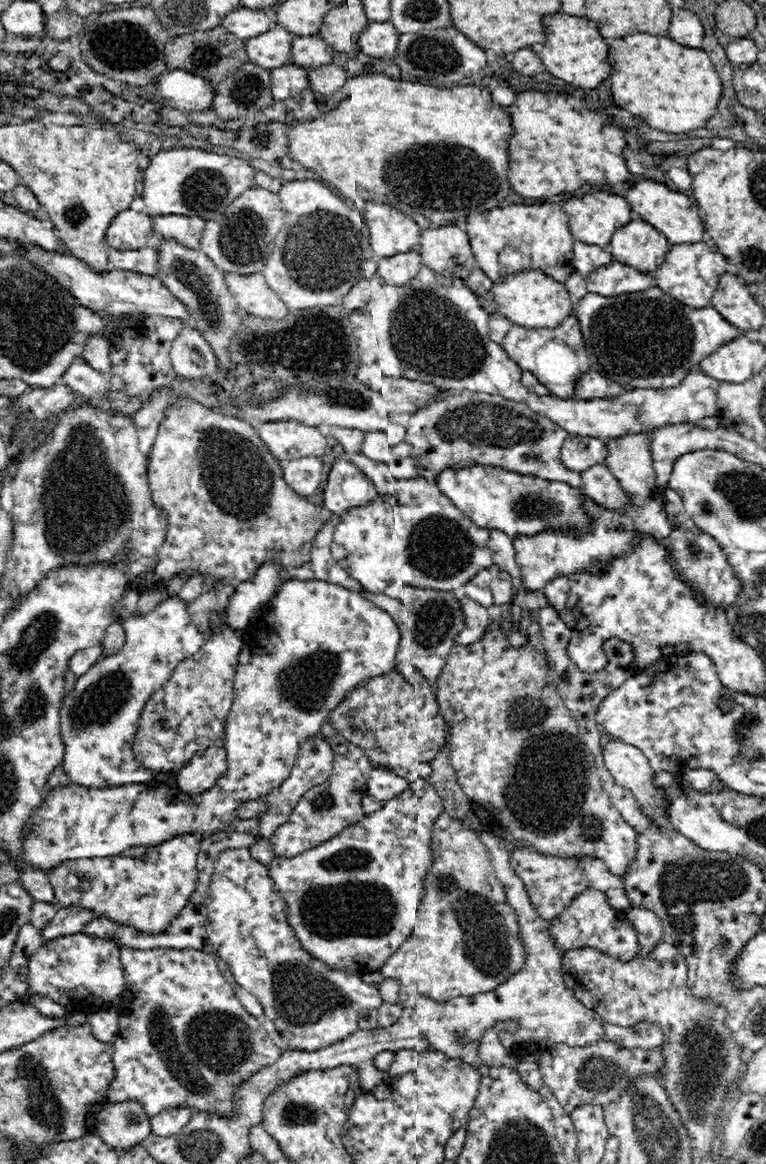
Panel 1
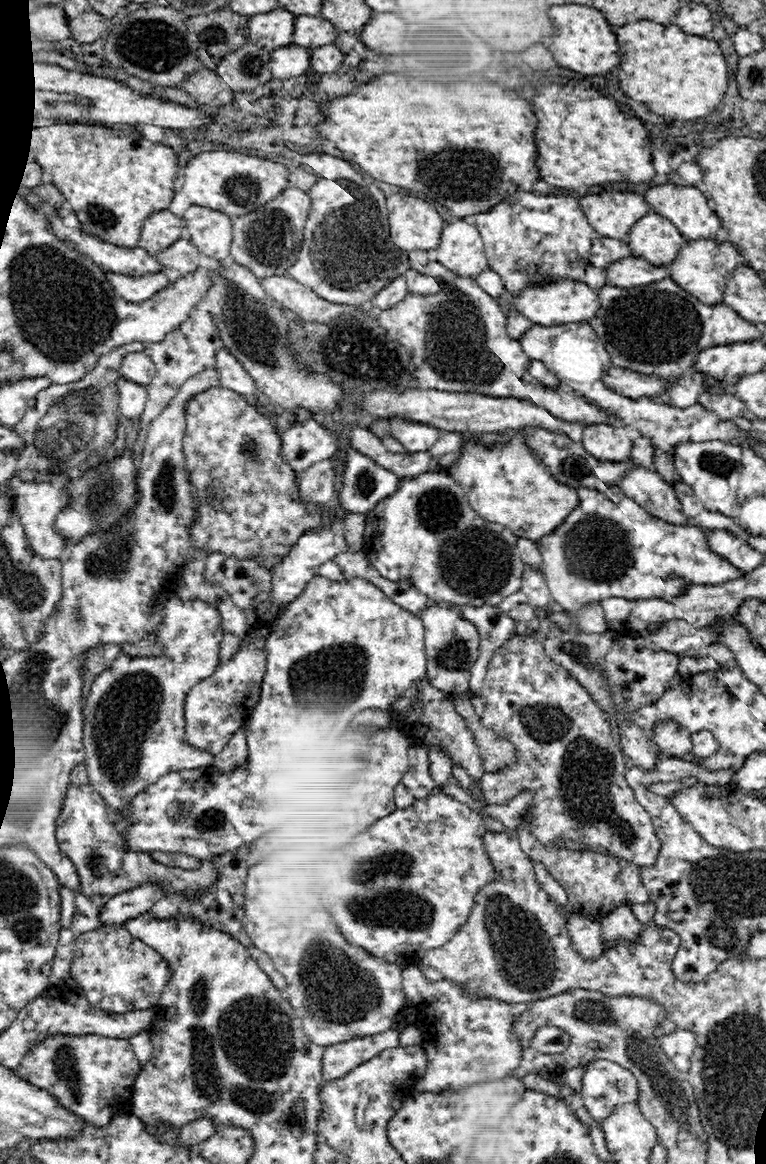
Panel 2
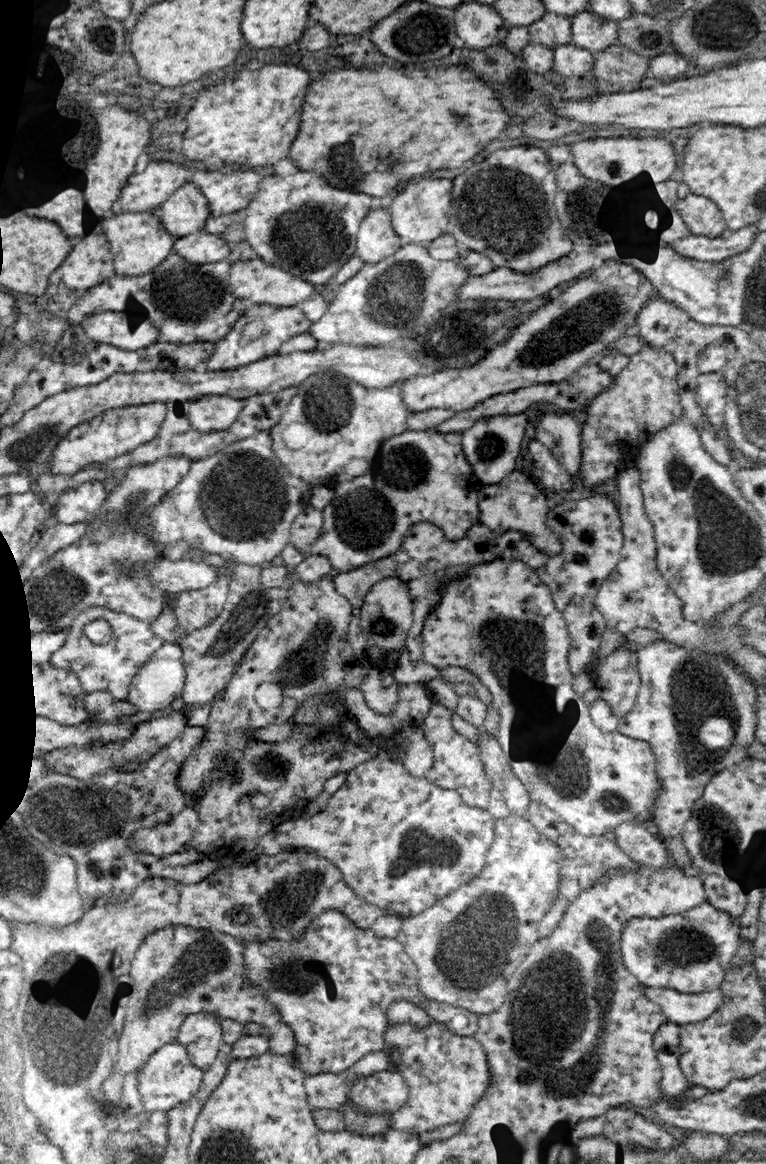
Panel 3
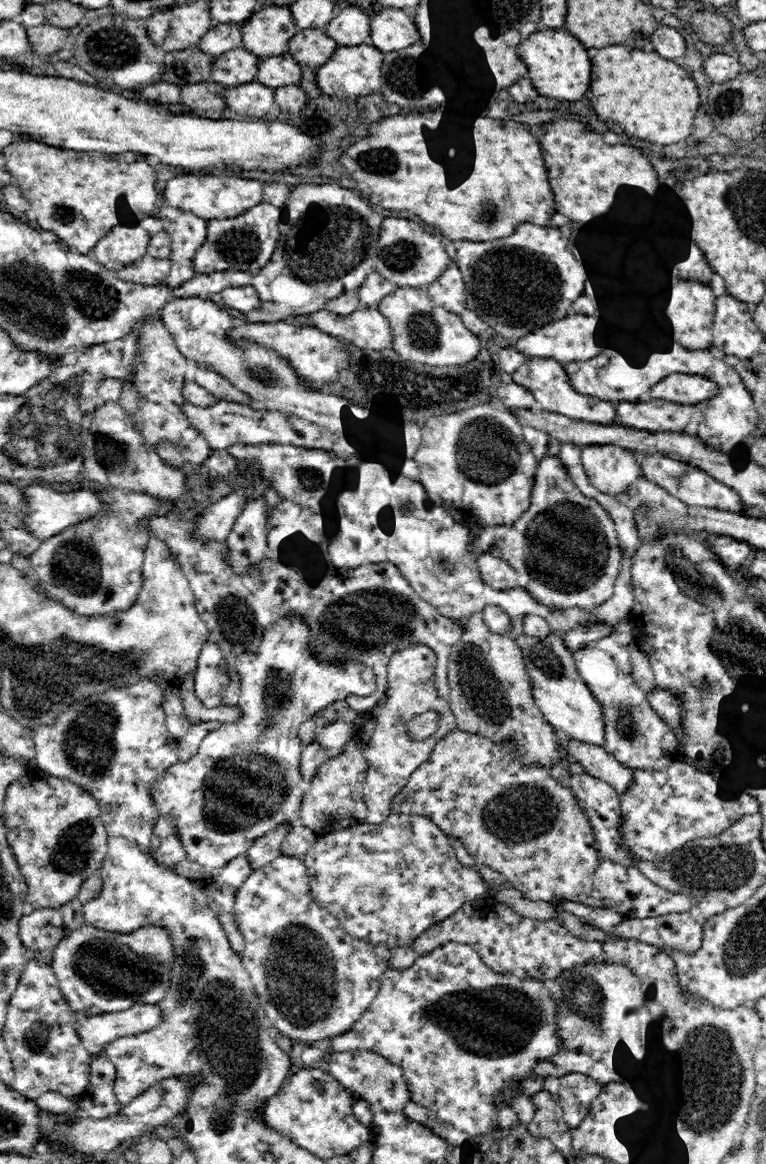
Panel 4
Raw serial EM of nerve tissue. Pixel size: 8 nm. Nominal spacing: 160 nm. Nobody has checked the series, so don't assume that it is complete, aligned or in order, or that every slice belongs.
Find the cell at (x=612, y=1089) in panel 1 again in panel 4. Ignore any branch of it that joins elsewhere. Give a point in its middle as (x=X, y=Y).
(x=577, y=1092)

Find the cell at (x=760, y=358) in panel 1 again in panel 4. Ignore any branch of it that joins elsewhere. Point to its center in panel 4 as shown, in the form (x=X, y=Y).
(x=683, y=389)

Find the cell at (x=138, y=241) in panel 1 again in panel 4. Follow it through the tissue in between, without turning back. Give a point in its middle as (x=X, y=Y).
(x=126, y=244)

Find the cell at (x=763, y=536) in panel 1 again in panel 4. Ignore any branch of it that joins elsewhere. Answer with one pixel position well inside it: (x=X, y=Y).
(x=687, y=483)

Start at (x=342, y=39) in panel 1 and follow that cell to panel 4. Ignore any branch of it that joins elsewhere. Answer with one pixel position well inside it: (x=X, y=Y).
(x=311, y=48)

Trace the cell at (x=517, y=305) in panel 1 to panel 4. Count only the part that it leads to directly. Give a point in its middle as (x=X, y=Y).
(x=577, y=338)

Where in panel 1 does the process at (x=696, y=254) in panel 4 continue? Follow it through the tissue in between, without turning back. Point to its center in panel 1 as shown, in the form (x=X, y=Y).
(x=674, y=214)

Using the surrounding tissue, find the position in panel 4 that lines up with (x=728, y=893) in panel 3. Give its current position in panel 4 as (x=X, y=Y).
(x=57, y=914)

